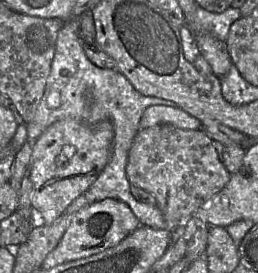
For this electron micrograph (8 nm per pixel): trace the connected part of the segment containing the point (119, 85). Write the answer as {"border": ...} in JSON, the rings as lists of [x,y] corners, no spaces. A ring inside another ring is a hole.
{"border":[[[71,18],[59,30],[55,53],[51,63],[44,93],[31,120],[25,123],[27,140],[35,142],[52,123],[71,118],[86,124],[110,120],[114,126],[114,141],[110,159],[97,179],[83,193],[91,202],[113,198],[126,203],[141,225],[166,229],[165,218],[156,204],[147,204],[135,199],[126,176],[128,153],[139,130],[139,122],[146,108],[154,105],[176,107],[171,100],[145,96],[138,92],[130,81],[117,69],[103,69],[93,64],[86,56],[78,18]]]}

